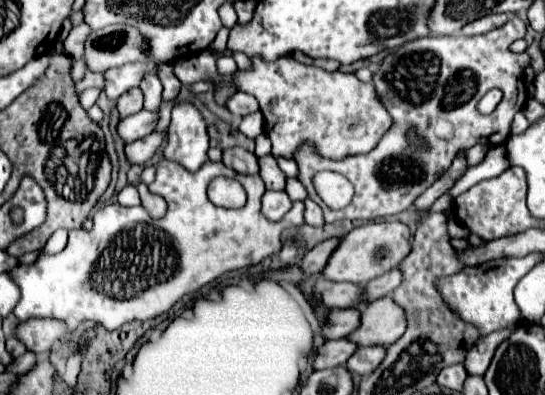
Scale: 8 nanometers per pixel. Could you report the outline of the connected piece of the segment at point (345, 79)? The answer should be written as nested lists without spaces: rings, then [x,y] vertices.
[[[199,51],[179,59],[175,63],[175,75],[183,85],[193,85],[199,81],[209,81],[215,85],[225,83],[237,91],[253,95],[265,117],[265,133],[273,143],[271,153],[287,159],[293,157],[299,143],[305,139],[329,159],[367,153],[367,149],[373,149],[381,135],[391,127],[391,117],[381,105],[373,83],[361,83],[353,73],[329,73],[313,65],[301,65],[299,61],[293,61],[293,55],[281,55],[281,59],[264,62],[259,57],[251,57],[249,69],[237,69],[231,75],[221,75],[215,55],[209,51]]]

